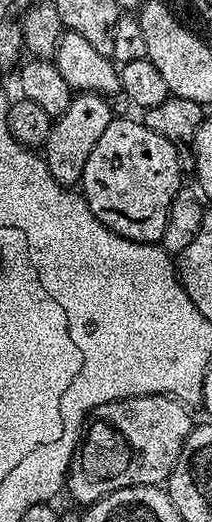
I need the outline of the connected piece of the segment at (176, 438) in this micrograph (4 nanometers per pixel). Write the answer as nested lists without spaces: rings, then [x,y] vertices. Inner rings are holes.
[[[163,394],[122,398],[120,402],[110,402],[92,410],[85,419],[75,455],[71,457],[66,493],[71,493],[82,504],[90,504],[121,488],[162,487],[193,429],[191,414],[183,403]]]

